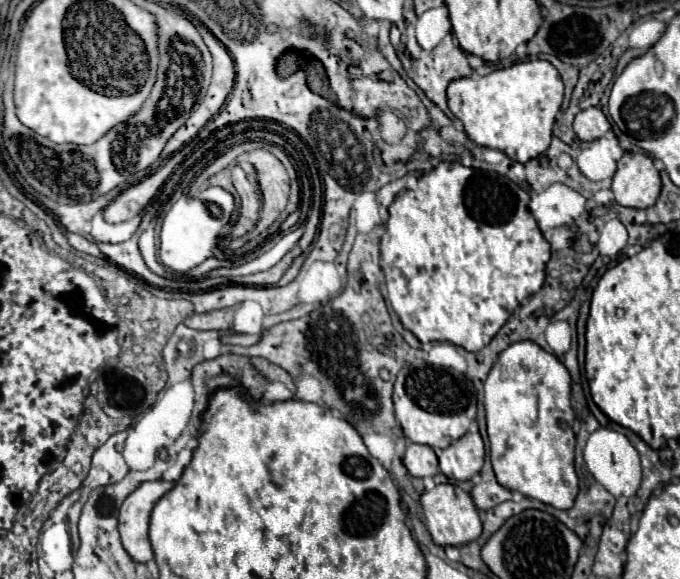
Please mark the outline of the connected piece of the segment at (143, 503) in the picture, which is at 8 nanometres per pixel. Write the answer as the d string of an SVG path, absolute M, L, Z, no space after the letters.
M166 481L142 483L122 503L118 531L120 531L120 539L122 539L126 553L136 563L148 563L154 559L150 539L148 539L148 521L150 521L150 513L154 509L156 501L164 493L168 493L172 489L172 485L174 483L166 483Z

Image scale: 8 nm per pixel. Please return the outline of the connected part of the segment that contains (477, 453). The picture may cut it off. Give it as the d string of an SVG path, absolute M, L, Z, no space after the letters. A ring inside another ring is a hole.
M466 433L450 447L438 451L440 471L450 481L470 481L484 465L484 443L480 433Z

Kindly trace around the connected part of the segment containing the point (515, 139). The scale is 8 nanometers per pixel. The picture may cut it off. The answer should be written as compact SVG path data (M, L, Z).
M548 61L516 63L484 77L456 79L448 87L448 107L462 121L466 135L480 147L504 151L512 161L526 163L542 155L552 139L552 125L564 99L564 83Z

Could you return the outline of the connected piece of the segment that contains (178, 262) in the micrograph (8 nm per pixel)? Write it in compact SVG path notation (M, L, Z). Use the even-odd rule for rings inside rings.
M208 187L198 197L180 197L166 213L160 231L160 259L166 267L178 273L186 273L200 265L204 259L214 257L220 229L230 221L234 209L234 197L222 187Z

